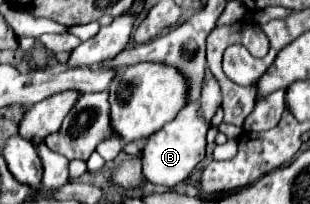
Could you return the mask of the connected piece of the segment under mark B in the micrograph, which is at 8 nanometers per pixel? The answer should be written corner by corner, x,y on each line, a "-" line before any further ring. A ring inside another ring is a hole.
212,78
212,80
204,82
202,98
196,104
182,108
174,120
164,124
164,128
160,128
160,132
152,134
146,140
144,150
142,150
142,174
144,174
144,178
150,180
152,184
162,184
168,188
184,182
190,176
190,172
194,170
194,166
204,158
208,122
212,120
218,106
220,106
220,86

